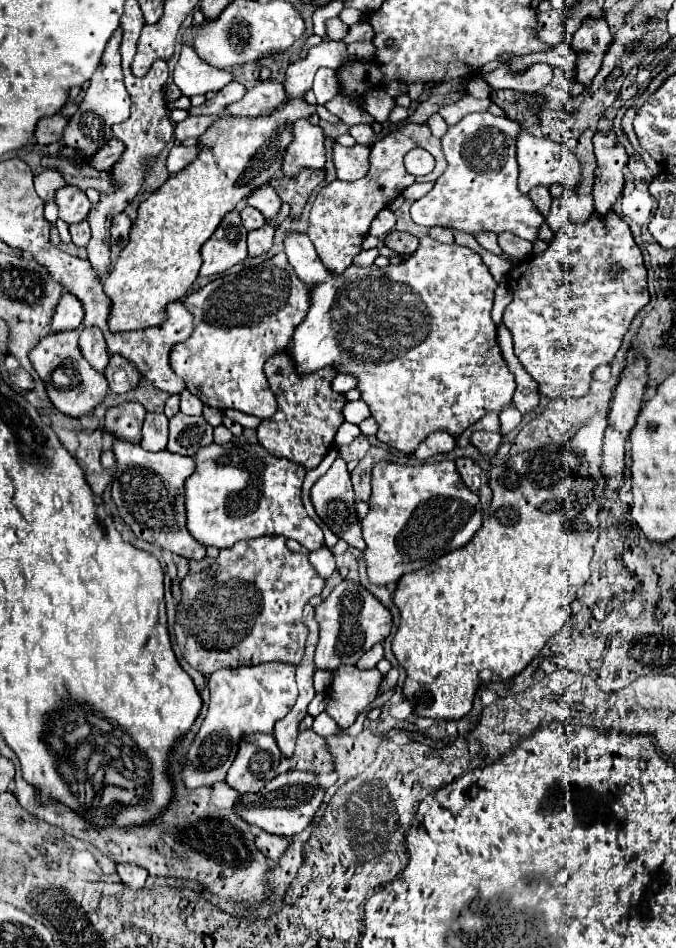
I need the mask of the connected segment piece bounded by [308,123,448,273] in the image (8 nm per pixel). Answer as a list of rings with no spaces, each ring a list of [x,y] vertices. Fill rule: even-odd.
[[[408,123],[408,125],[402,125],[400,129],[388,133],[378,143],[374,143],[372,153],[370,153],[370,171],[366,177],[362,177],[358,181],[338,181],[336,179],[336,181],[328,183],[326,187],[322,187],[312,203],[308,237],[314,243],[314,247],[318,249],[318,255],[322,257],[322,261],[326,261],[326,265],[330,265],[330,269],[334,269],[334,273],[342,273],[346,267],[350,267],[352,259],[362,251],[362,241],[364,241],[364,235],[368,235],[372,219],[384,207],[388,207],[412,183],[436,181],[444,173],[446,165],[448,163],[442,155],[440,139],[436,139],[430,133],[428,125]],[[414,147],[422,147],[434,155],[436,167],[432,173],[428,173],[424,177],[414,177],[406,171],[402,159]]]

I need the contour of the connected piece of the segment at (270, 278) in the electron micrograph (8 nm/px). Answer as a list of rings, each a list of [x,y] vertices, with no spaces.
[[[278,253],[272,259],[256,267],[244,269],[238,275],[218,277],[210,281],[206,287],[202,287],[200,291],[186,295],[182,303],[194,317],[194,331],[184,343],[172,347],[170,367],[178,377],[186,381],[186,389],[194,393],[208,407],[238,409],[242,413],[256,415],[260,419],[272,417],[278,411],[278,403],[268,385],[262,365],[278,349],[290,345],[290,337],[294,335],[294,329],[306,317],[306,285],[298,281],[298,275],[294,273],[286,255]]]

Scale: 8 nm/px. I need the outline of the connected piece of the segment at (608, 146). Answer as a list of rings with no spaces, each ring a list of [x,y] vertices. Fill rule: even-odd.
[[[604,117],[598,121],[598,129],[592,141],[594,141],[596,159],[598,159],[596,181],[592,191],[594,213],[598,213],[598,217],[606,217],[606,213],[612,209],[612,205],[622,193],[622,187],[624,187],[622,167],[628,163],[628,155],[624,147],[616,141],[612,123]]]

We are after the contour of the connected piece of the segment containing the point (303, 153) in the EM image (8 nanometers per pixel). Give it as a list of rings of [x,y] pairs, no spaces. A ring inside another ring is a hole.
[[[300,119],[294,123],[294,141],[290,149],[286,149],[282,173],[294,175],[298,169],[314,167],[324,169],[326,149],[324,149],[324,129],[320,125],[312,125],[308,119]]]

